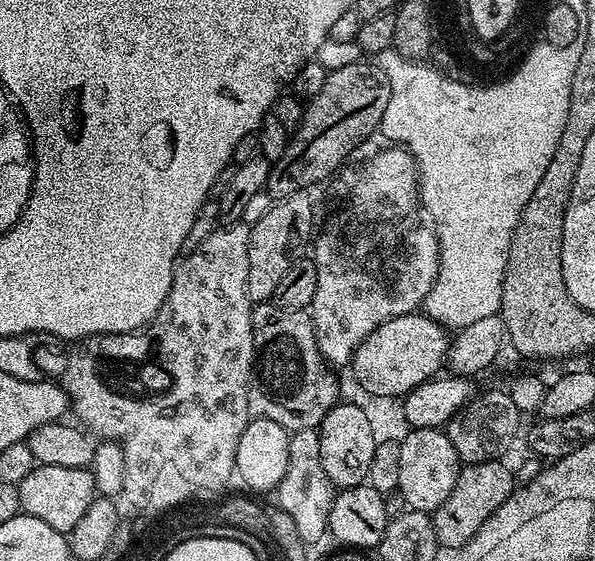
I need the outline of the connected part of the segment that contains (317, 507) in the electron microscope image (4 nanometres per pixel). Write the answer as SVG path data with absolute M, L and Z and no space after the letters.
M308 428L292 433L287 446L287 474L283 474L283 482L279 482L275 489L275 504L291 516L299 538L305 544L315 542L315 538L323 538L323 534L328 532L334 495L335 489L327 478L327 470L323 470L323 458L319 458L318 429Z

